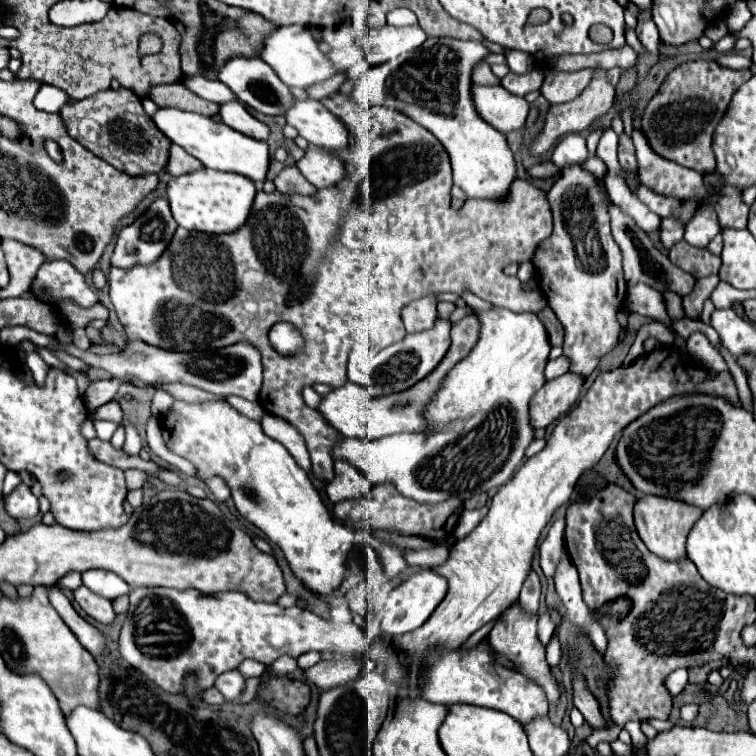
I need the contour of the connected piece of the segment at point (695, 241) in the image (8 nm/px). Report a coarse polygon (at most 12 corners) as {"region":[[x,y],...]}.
{"region":[[706,201],[686,225],[684,241],[706,247],[720,231]]}

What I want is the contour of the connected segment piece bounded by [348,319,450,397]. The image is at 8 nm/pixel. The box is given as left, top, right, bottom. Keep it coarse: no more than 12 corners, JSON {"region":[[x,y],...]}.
{"region":[[450,321],[410,333],[348,379],[370,395],[396,393],[426,377],[450,347]]}

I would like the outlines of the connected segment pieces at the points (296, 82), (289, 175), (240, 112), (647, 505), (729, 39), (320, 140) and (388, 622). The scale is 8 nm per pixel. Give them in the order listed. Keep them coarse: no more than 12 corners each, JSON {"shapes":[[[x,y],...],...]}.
{"shapes":[[[304,25],[278,27],[266,61],[288,87],[338,73]],[[296,165],[282,169],[274,185],[284,195],[314,195]],[[240,101],[220,105],[228,127],[266,141],[270,127],[252,117]],[[644,495],[634,507],[640,539],[668,561],[686,559],[702,509]],[[726,35],[710,47],[714,53],[732,51],[734,35]],[[294,101],[288,125],[316,147],[348,149],[348,127],[320,101]],[[428,569],[390,591],[380,629],[390,637],[418,629],[446,595]]]}

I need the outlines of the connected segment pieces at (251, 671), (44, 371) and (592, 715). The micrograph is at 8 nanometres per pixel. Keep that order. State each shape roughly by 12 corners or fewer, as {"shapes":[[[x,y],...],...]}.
{"shapes":[[[248,659],[238,669],[248,677],[260,677],[264,673],[264,665]],[[22,341],[26,367],[34,373],[38,387],[44,387],[50,367],[34,351],[30,341]],[[582,677],[574,679],[574,705],[592,729],[606,729],[598,699]]]}

